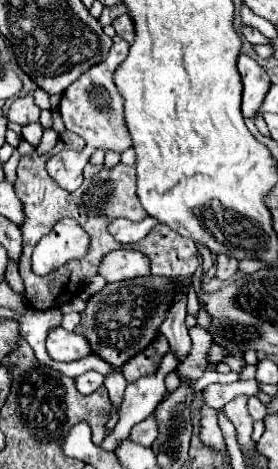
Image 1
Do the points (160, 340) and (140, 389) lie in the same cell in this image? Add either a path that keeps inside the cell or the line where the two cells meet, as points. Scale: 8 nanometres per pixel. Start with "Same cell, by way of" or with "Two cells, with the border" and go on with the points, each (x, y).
Two cells, with the border (128, 383), (155, 374), (160, 367), (161, 360), (170, 348)

